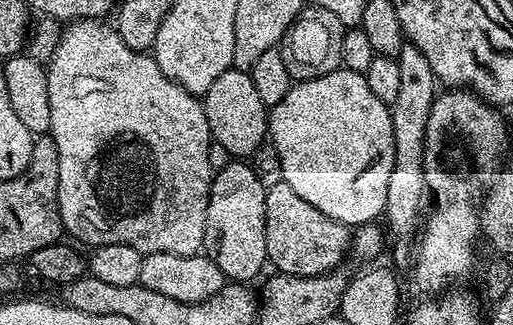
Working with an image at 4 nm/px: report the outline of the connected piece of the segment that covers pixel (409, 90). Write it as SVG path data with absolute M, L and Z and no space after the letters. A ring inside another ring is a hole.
M406 44L402 47L399 52L397 52L397 62L399 63L399 76L401 76L401 86L399 87L399 92L396 95L395 103L391 106L389 110L389 114L391 115L391 127L395 131L395 163L391 167L391 179L387 183L387 203L385 204L385 211L383 214L384 222L385 220L389 223L389 229L391 232L397 236L397 242L393 245L393 257L398 261L399 264L405 265L410 264L411 261L411 249L409 253L409 239L413 235L413 228L418 228L419 225L419 217L417 221L417 215L421 211L421 204L424 201L427 201L427 190L425 187L425 136L427 135L427 115L431 115L431 107L433 106L433 101L436 99L437 94L439 92L439 82L437 80L437 76L433 74L431 71L431 63L427 63L427 55L423 55L423 51L419 51L419 47L415 47L414 45Z

